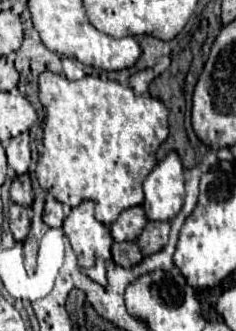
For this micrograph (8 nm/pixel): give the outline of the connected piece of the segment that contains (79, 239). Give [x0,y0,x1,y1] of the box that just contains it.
[63,202,111,286]

